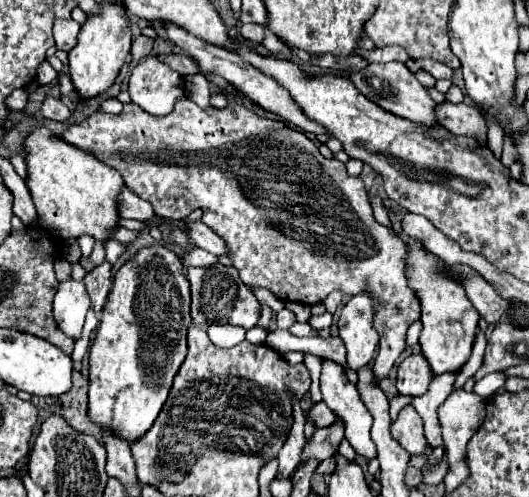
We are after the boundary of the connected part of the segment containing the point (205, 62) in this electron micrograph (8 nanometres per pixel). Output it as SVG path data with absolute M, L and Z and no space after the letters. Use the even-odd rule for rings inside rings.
M166 24L166 28L168 28L168 38L170 38L178 48L182 48L188 56L192 56L192 58L198 62L198 66L202 68L204 74L222 76L222 78L224 78L226 82L230 82L236 90L242 90L250 100L258 102L260 106L264 106L264 108L268 108L268 110L272 110L272 112L276 112L276 114L280 114L284 120L288 120L290 124L298 126L298 128L304 130L304 132L326 134L326 130L322 130L322 126L318 126L318 122L306 118L306 116L298 110L298 106L294 106L294 102L290 102L290 96L286 94L286 90L282 90L278 84L274 84L272 78L266 78L266 74L262 74L260 70L254 70L254 66L250 66L248 62L242 62L242 58L238 58L236 54L230 54L230 50L222 50L222 48L218 48L218 46L210 46L210 44L206 44L204 40L200 40L200 38L196 38L196 36L192 36L192 34L188 34L188 32L182 30L180 26L170 26L170 24Z

